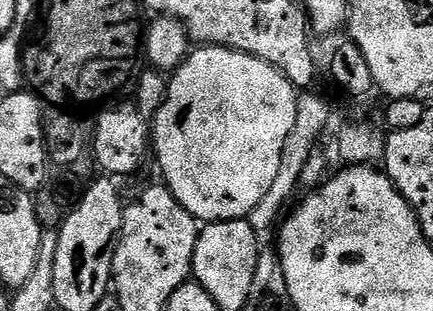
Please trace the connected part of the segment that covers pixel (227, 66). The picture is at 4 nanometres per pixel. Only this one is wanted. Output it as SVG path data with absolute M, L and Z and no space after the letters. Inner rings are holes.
M201 46L190 51L181 67L172 73L162 108L151 121L151 148L154 153L157 151L157 164L161 167L162 176L160 179L165 187L171 190L171 194L175 194L175 198L181 203L183 210L190 212L198 222L244 220L250 214L256 213L267 194L267 190L271 190L271 182L275 182L275 178L279 174L283 142L287 142L287 134L291 134L291 126L295 126L298 95L298 89L293 87L292 82L279 69L251 54L237 52L233 48L214 48L212 46Z

